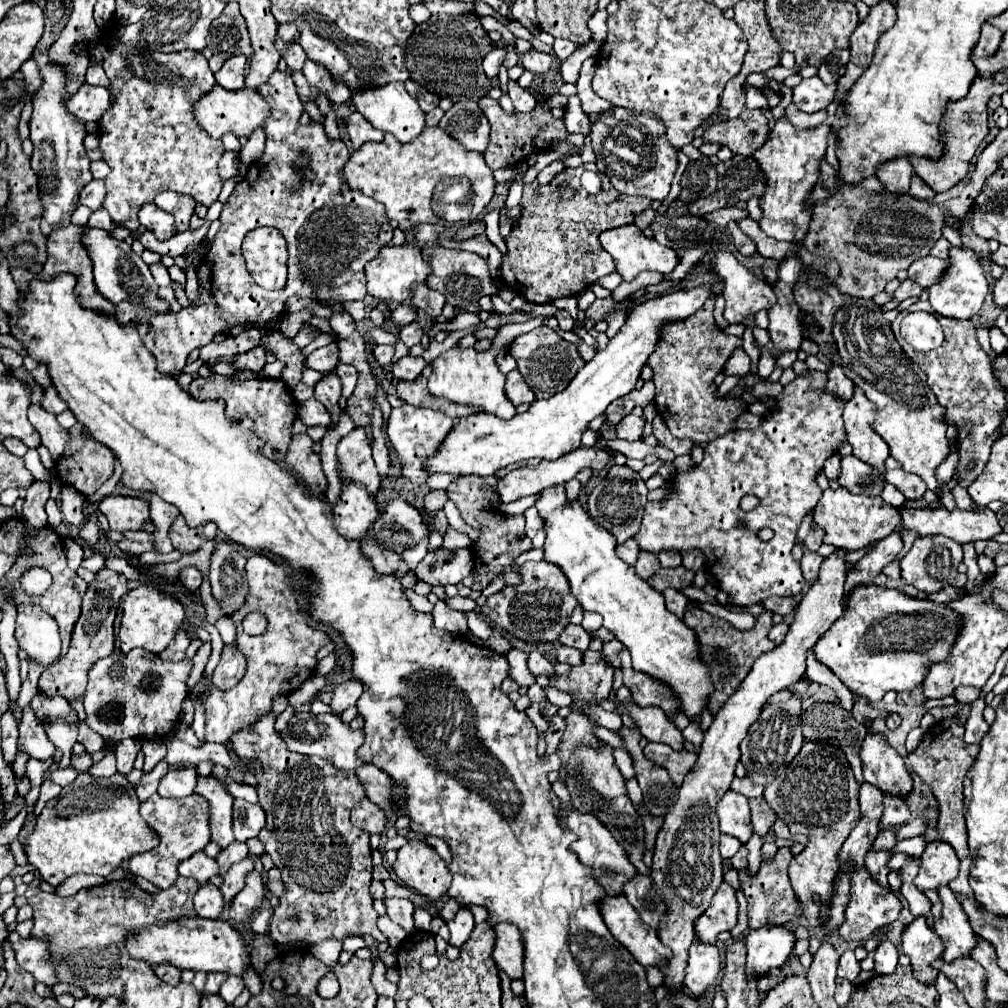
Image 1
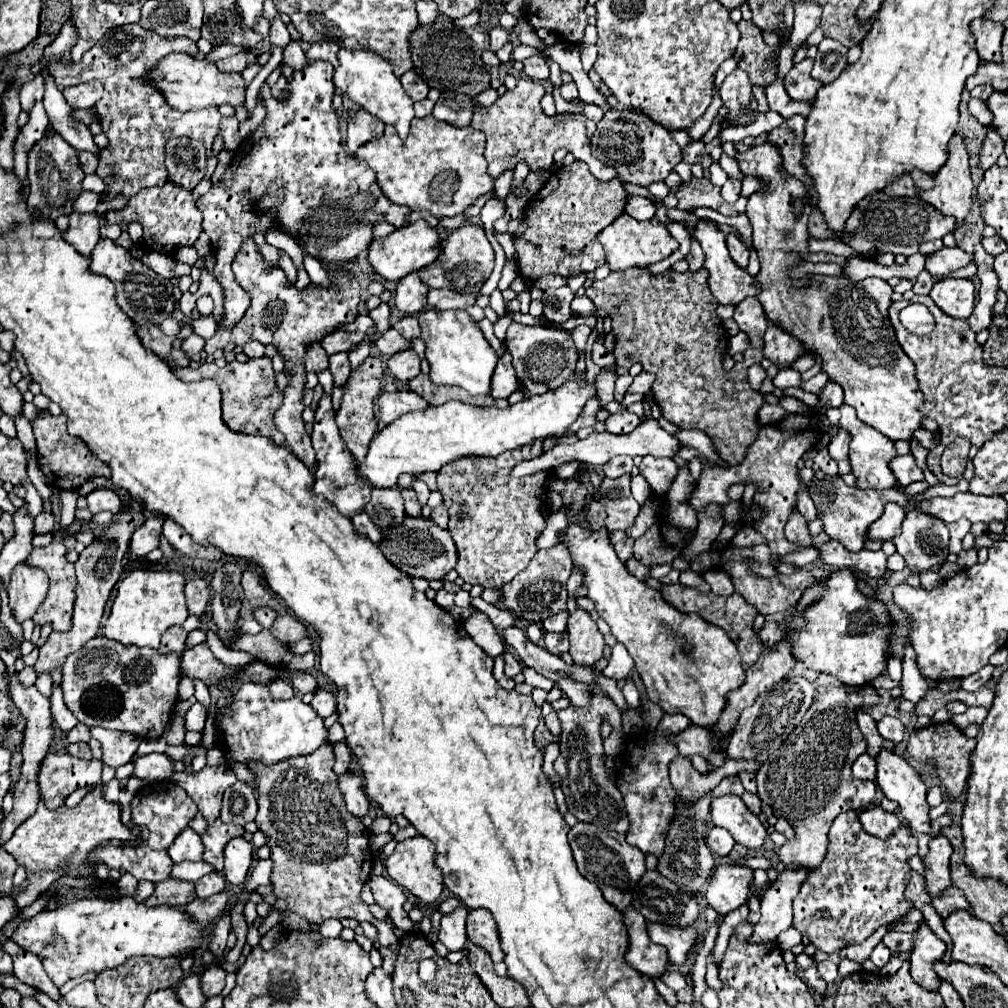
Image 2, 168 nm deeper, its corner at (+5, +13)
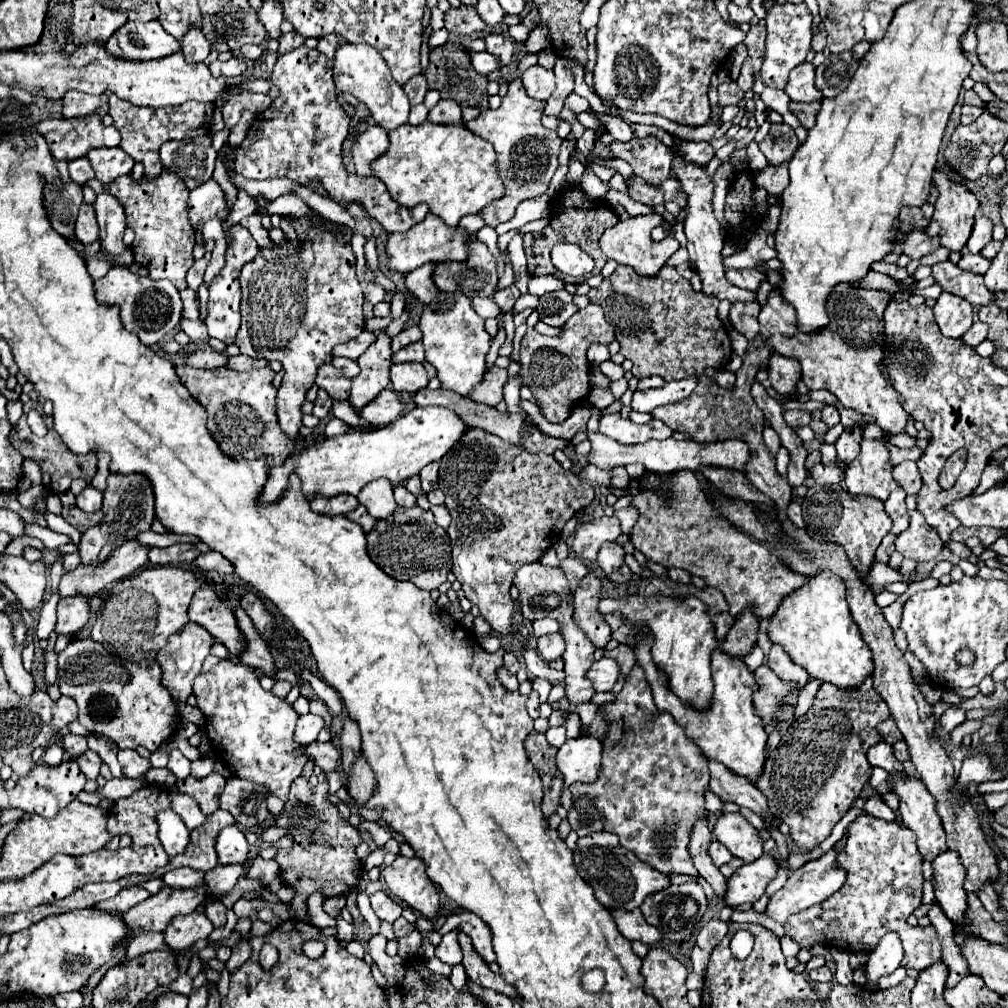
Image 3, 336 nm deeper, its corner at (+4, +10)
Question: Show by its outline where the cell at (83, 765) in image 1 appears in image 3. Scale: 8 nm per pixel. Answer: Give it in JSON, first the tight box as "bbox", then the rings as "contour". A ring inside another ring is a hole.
{"bbox":[76,752,102,780],"contour":[[[84,752],[84,754],[80,754],[78,758],[76,758],[76,762],[78,762],[78,766],[80,766],[80,770],[86,774],[86,778],[90,778],[90,780],[94,780],[98,774],[100,774],[100,766],[102,766],[102,760],[100,760],[100,756],[98,754],[94,754],[94,752]]]}

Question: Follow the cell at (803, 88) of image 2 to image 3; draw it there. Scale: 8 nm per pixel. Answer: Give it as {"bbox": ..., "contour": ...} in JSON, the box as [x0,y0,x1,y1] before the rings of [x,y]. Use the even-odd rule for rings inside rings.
{"bbox":[784,62,822,102],"contour":[[[806,62],[804,66],[796,66],[790,72],[790,82],[784,88],[784,92],[790,96],[794,102],[814,102],[822,100],[820,90],[814,86],[814,66]]]}

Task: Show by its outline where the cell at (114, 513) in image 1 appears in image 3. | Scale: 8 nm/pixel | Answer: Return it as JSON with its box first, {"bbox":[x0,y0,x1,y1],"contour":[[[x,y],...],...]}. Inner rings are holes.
{"bbox":[76,482,102,512],"contour":[[[88,482],[88,486],[76,496],[76,506],[84,512],[98,512],[102,508],[102,492]]]}

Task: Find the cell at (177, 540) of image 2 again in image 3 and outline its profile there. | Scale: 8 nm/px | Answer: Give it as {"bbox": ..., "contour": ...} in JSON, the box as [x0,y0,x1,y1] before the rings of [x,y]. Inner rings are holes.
{"bbox":[194,552,234,574],"contour":[[[208,552],[208,554],[202,554],[196,558],[194,562],[198,568],[210,572],[210,570],[216,570],[216,572],[222,572],[222,574],[232,574],[234,572],[234,566],[230,560],[226,560],[222,554],[218,552]]]}

